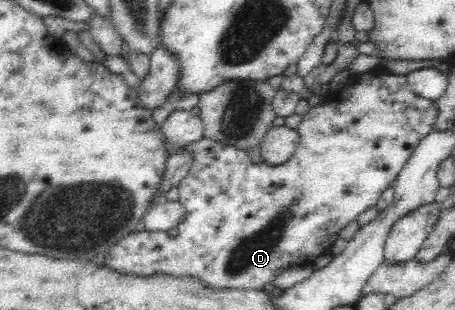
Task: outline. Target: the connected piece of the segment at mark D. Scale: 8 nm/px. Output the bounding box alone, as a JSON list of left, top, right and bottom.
[104,73,439,290]

